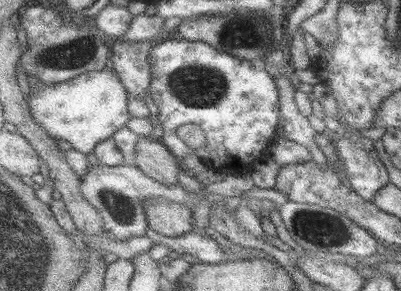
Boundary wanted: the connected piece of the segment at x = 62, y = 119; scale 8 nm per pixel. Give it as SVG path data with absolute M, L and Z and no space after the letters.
M112 67L106 71L85 73L71 82L39 84L37 88L32 89L30 97L37 123L53 137L69 142L86 154L95 152L101 142L113 138L134 117L130 111L131 93Z

